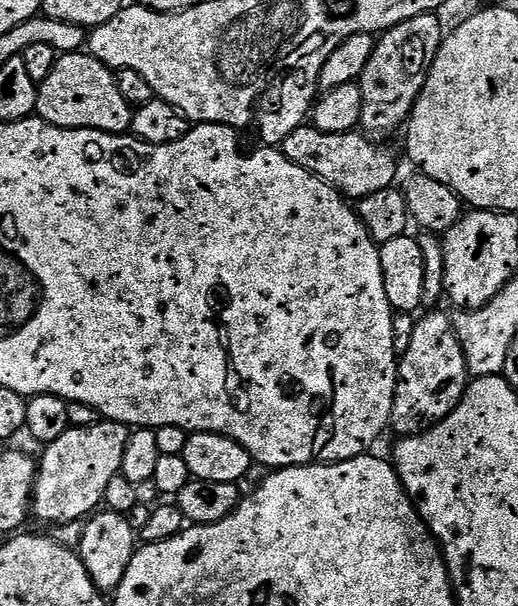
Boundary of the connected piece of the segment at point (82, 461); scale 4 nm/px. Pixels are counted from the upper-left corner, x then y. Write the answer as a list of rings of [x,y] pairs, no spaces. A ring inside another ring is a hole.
[[[104,420],[85,428],[70,427],[62,438],[47,445],[43,449],[44,457],[38,460],[36,488],[32,491],[34,516],[55,526],[74,524],[91,517],[103,505],[100,503],[108,487],[115,482],[116,476],[118,480],[121,475],[129,435],[128,425]]]

